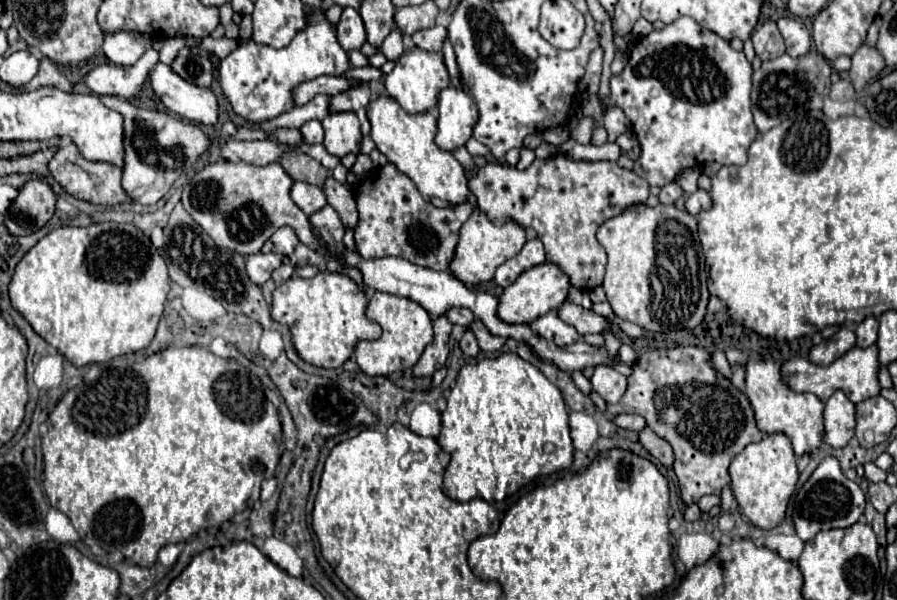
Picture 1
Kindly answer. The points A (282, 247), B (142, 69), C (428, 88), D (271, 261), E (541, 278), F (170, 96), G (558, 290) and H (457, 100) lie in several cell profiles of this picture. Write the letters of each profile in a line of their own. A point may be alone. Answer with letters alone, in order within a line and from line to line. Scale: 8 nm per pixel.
A
B
C
D
E G
F
H

